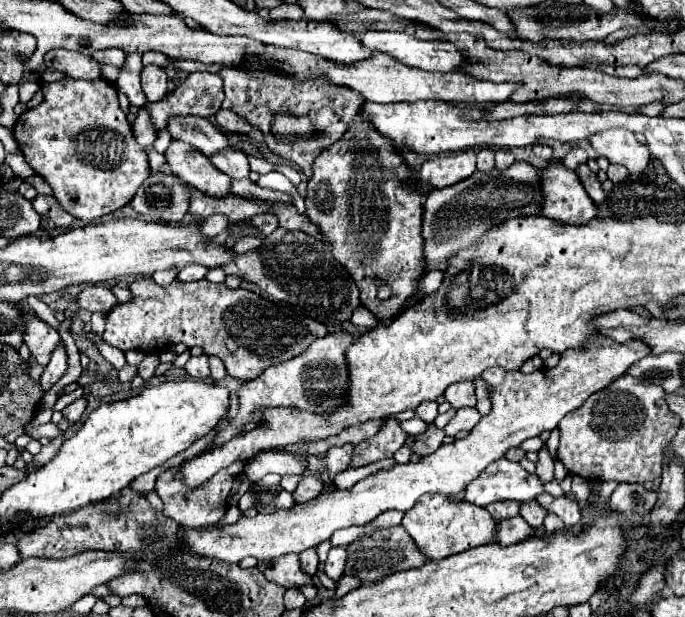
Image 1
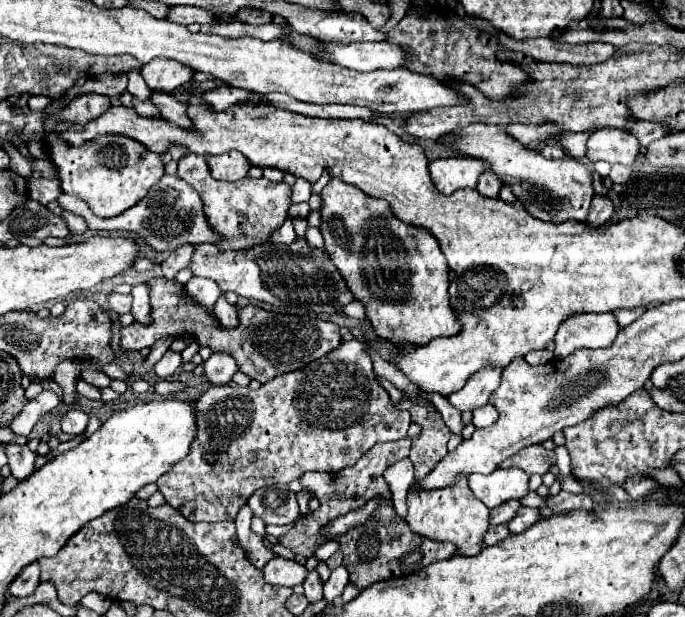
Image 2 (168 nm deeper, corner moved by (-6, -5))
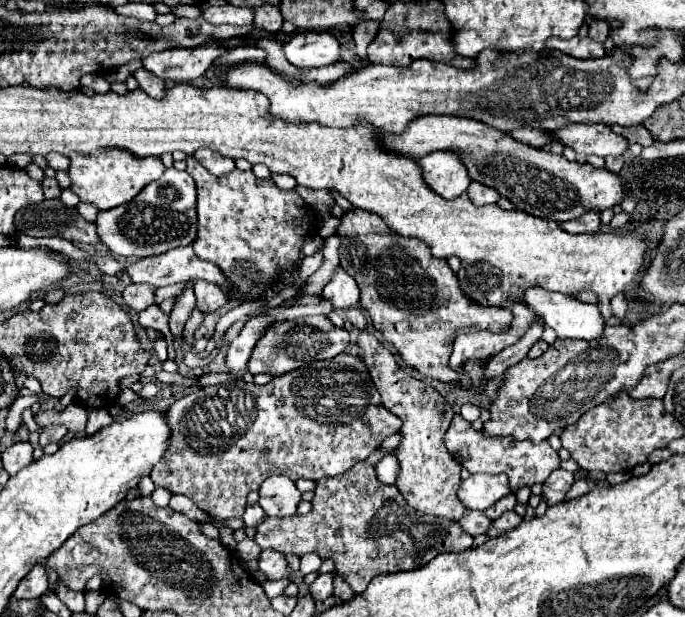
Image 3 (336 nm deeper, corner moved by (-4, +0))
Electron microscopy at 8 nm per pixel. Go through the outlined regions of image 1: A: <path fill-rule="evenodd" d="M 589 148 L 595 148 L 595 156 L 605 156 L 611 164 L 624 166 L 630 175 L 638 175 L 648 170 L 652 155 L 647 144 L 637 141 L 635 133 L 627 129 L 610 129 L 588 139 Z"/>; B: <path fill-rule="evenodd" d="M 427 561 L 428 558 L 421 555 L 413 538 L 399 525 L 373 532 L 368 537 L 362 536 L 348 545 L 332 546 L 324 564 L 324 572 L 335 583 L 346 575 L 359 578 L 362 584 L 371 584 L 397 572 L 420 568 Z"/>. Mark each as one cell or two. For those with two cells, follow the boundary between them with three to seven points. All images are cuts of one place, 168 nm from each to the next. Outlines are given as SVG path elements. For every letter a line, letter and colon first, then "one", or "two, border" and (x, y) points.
A: one
B: two, border (347, 545), (346, 560), (343, 568), (344, 574)

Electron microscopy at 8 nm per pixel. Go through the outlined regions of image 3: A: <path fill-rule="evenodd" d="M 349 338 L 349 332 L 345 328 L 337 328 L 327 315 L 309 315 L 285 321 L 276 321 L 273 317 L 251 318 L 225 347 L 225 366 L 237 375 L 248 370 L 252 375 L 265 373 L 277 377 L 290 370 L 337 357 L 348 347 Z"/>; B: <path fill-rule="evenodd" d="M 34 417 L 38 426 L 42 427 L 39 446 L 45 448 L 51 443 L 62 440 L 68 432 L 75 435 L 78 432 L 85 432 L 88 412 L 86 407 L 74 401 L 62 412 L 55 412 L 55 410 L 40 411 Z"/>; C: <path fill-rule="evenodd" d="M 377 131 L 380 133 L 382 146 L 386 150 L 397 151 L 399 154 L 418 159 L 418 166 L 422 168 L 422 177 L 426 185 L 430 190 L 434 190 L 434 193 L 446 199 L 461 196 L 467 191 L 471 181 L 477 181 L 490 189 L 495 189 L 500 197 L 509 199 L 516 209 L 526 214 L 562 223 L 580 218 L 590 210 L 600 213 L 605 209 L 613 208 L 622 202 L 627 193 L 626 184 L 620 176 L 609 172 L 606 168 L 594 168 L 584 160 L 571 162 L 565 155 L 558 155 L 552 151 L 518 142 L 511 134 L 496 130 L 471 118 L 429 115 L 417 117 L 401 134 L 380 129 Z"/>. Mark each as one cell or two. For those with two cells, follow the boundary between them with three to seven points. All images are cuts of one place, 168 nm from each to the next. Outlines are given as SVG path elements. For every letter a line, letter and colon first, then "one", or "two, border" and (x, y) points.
A: two, border (276, 321), (256, 340), (246, 363), (247, 369)
B: two, border (42, 427), (57, 424), (62, 425), (68, 431)
C: two, border (418, 159), (438, 150), (449, 150), (461, 160), (471, 180)

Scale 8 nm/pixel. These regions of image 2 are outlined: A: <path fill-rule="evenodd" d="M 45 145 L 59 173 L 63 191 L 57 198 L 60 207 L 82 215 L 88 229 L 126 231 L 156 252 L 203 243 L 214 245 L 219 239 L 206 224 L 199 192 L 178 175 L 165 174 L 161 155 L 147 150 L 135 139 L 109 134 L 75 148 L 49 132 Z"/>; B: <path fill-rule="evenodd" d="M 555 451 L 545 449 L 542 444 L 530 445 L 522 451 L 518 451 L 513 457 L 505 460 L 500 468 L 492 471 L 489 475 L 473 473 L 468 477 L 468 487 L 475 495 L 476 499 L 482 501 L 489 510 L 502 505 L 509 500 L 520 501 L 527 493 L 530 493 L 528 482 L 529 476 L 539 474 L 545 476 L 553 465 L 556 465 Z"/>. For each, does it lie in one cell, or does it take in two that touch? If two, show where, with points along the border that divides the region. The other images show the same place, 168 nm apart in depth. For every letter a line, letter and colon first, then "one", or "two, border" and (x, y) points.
A: two, border (164, 173), (139, 202), (121, 213), (110, 217), (99, 217), (78, 197), (63, 193)
B: two, border (500, 468), (517, 467), (528, 476)

